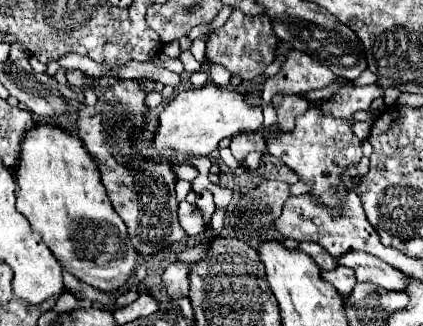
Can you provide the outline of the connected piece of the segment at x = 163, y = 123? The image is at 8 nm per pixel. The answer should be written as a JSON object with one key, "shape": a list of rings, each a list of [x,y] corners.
{"shape":[[[206,85],[178,93],[160,113],[160,129],[154,137],[152,159],[164,159],[166,151],[180,151],[180,161],[188,155],[212,155],[218,149],[218,141],[234,137],[238,133],[258,131],[262,127],[262,107],[248,105],[248,95],[240,93],[232,85],[218,87]]]}

